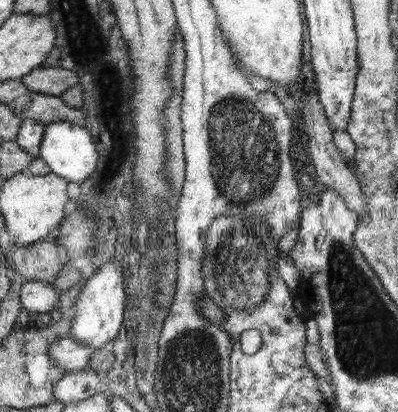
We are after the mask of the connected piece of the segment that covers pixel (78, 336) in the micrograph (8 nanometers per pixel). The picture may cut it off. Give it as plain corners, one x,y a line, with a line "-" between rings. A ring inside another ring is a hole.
112,262
99,266
97,272
86,281
84,288
78,293
70,314
72,330
70,335
78,344
92,348
109,347
122,328
125,314
124,274

